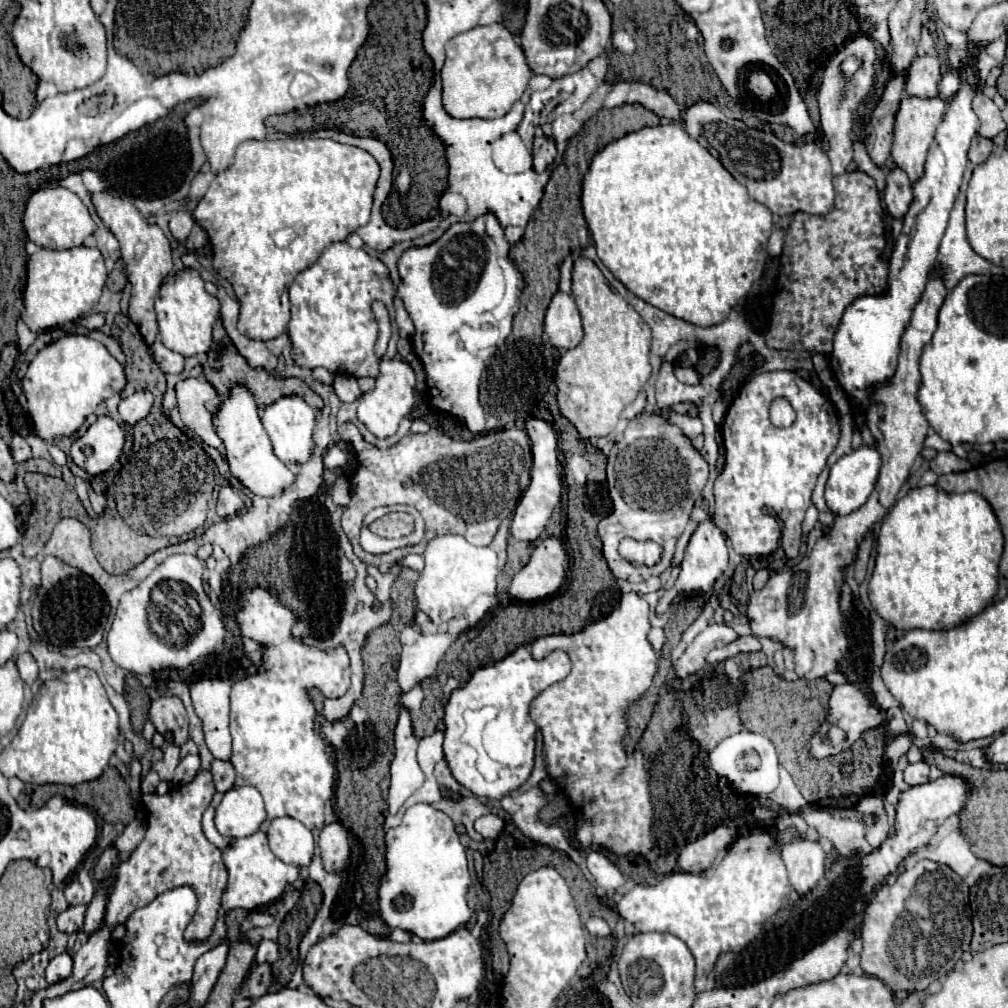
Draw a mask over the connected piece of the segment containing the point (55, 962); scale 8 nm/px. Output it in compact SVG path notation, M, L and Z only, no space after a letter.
M62 952L54 956L46 968L46 982L56 984L66 980L72 974L72 956L68 952Z

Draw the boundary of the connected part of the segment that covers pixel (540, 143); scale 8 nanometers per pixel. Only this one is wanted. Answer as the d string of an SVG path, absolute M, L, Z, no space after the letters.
M542 134L536 136L534 140L534 150L532 150L532 156L534 156L534 170L536 172L544 172L555 161L558 160L558 148L552 135L547 137Z

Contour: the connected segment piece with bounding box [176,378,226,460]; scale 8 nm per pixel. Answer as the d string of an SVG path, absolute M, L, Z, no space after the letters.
M188 378L176 384L176 394L184 424L194 430L204 440L204 444L218 449L226 460L224 445L218 438L212 422L220 406L220 398L214 392L212 384L204 378Z

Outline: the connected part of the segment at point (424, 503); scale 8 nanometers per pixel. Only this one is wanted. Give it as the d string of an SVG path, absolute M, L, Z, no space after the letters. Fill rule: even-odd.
M342 424L338 428L344 442L352 444L356 458L360 462L358 472L352 478L352 500L344 510L342 528L348 534L354 554L372 566L386 572L394 562L402 560L406 554L422 554L428 540L438 536L438 532L454 532L464 536L468 542L484 546L496 534L500 522L508 518L530 482L532 452L530 440L520 428L506 428L488 434L480 434L470 442L452 440L448 434L430 428L426 434L408 434L398 444L390 448L376 448L368 444L354 424ZM392 504L412 504L420 510L426 522L424 540L416 546L406 546L392 550L388 554L368 554L362 550L358 538L362 528L362 518L378 508ZM478 506L478 520L476 520Z

